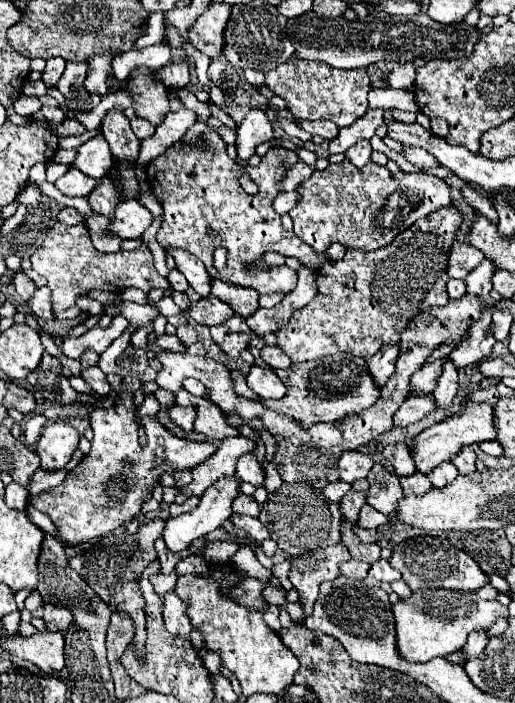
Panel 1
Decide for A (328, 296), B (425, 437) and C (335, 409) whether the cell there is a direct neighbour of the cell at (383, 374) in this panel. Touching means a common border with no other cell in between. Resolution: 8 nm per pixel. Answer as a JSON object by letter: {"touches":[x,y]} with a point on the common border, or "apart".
{"A":{"touches":[381,347]},"B":"apart","C":{"touches":[371,375]}}

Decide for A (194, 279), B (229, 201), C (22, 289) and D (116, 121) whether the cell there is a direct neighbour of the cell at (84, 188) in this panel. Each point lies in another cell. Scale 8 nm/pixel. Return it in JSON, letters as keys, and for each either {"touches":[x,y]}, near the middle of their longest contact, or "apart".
{"A":"apart","B":"apart","C":"apart","D":"apart"}

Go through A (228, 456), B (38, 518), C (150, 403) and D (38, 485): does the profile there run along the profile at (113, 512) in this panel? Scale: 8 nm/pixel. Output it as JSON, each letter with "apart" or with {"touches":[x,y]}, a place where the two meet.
{"A":{"touches":[206,459]},"B":{"touches":[46,515]},"C":{"touches":[143,416]},"D":{"touches":[50,487]}}

